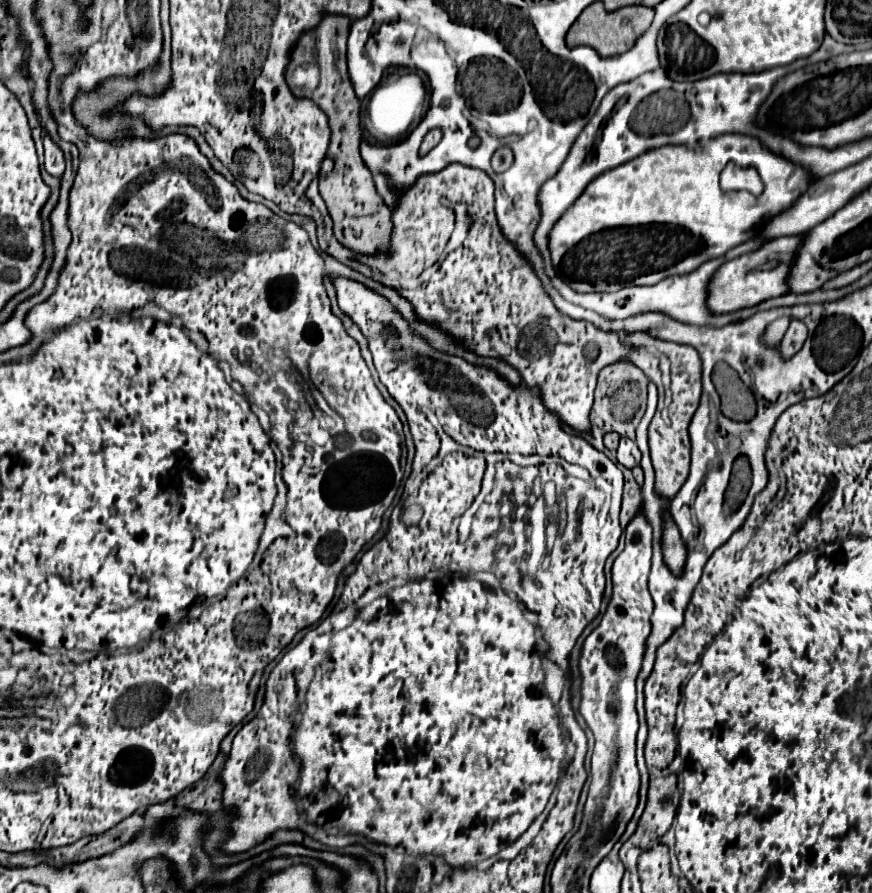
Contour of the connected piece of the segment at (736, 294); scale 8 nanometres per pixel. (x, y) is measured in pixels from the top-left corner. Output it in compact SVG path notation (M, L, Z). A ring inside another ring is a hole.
M784 236L780 240L770 240L764 242L756 252L742 254L734 260L724 262L710 278L708 282L708 298L706 298L706 308L712 314L728 314L736 312L740 308L750 308L756 306L768 298L776 298L788 292L788 268L792 266L796 248L800 246L802 236Z

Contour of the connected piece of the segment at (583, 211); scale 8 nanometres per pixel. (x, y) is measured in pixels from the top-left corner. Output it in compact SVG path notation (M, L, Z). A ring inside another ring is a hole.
M724 134L688 146L666 144L596 176L588 188L584 188L576 204L558 218L548 234L552 266L576 292L618 292L626 286L650 286L666 276L692 272L692 268L698 268L706 260L748 242L764 220L770 220L776 212L788 208L808 184L808 172L782 156L768 152L750 136ZM728 162L734 162L740 168L754 168L764 184L764 192L760 196L752 196L750 192L722 192L720 172Z

